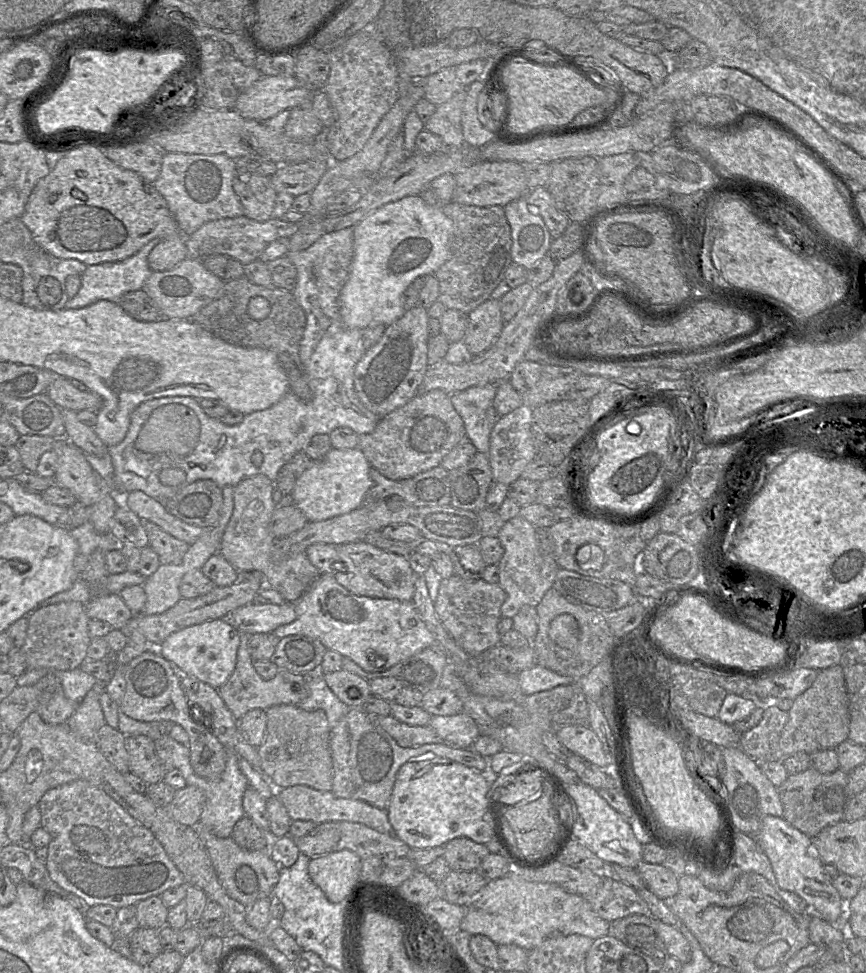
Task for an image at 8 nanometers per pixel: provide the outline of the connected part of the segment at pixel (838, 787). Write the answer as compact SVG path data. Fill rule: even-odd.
M809 767L798 774L788 775L777 790L783 818L809 837L815 837L825 827L844 820L845 808L849 802L849 788L848 773L841 769L824 774Z

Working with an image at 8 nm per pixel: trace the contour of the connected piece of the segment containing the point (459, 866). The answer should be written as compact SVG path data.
M467 837L455 838L443 846L443 858L451 870L457 871L476 870L489 853L485 844Z

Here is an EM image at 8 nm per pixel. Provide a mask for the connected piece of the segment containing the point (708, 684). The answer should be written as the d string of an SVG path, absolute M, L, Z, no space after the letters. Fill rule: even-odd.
M700 678L688 679L680 689L691 710L711 718L717 718L727 694L726 690L716 683Z

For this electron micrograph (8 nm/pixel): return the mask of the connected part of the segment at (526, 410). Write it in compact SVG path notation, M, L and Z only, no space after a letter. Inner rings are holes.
M522 404L512 412L498 417L490 434L488 460L494 482L509 486L519 477L536 457L534 436L532 434L532 408Z

